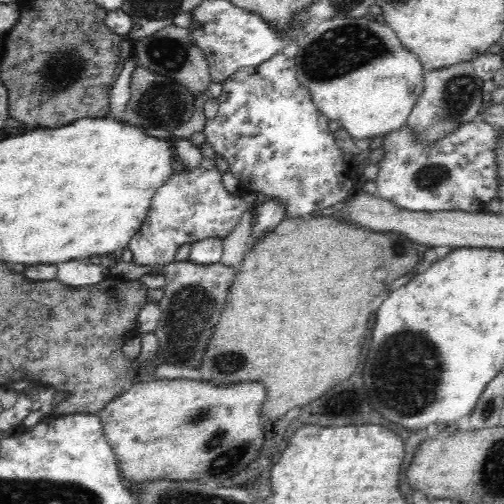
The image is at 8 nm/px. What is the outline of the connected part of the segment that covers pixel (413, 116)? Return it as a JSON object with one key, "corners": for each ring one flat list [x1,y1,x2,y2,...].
{"corners":[[471,61,442,68,435,68,425,73,424,94,412,108,406,125,429,143,442,135,448,134,459,124,476,118,482,104,481,87,483,80,476,76]]}

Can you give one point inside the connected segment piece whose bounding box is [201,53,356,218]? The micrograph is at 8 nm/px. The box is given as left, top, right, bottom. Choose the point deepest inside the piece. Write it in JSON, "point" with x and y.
{"point":[275,140]}

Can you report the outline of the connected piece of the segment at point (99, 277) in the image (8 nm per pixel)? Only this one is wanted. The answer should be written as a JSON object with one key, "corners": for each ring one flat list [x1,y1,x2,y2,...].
{"corners":[[70,260,57,266,56,280,67,284,68,287,78,288,99,284,107,279,110,270,107,263,93,264,82,260]]}

